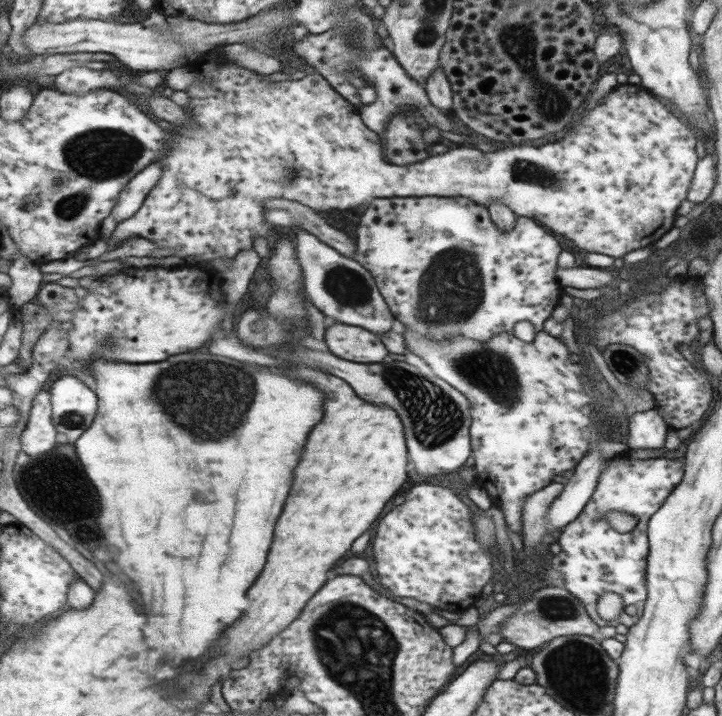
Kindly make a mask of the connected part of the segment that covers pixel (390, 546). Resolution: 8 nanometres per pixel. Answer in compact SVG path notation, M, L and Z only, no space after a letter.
M414 486L404 504L382 518L372 546L380 582L392 596L414 598L442 610L462 612L494 576L492 560L476 540L470 508L442 486Z

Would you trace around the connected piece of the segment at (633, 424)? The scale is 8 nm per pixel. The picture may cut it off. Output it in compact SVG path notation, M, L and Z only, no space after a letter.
M656 410L634 413L628 423L627 445L629 448L662 448L668 426Z

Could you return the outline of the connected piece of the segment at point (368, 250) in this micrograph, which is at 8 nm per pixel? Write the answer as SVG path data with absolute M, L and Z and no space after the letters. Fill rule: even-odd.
M376 198L366 208L360 226L356 228L356 242L354 260L363 267L368 267L392 315L402 324L406 324L411 331L432 340L466 337L486 342L500 333L513 334L512 328L516 328L522 320L531 322L535 331L541 333L546 318L550 318L562 292L556 274L556 260L562 252L560 242L529 217L518 217L515 225L508 232L504 232L492 222L489 210L471 198ZM394 236L406 238L406 244L400 246L400 240L394 240L394 244L398 246L398 250L406 248L404 252L408 254L402 254L400 250L398 258L394 258L394 254L388 252L390 244L372 244L374 240L388 240ZM390 258L394 258L398 266L390 266Z

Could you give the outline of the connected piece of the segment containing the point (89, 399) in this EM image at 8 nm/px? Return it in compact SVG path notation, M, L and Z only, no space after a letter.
M61 376L50 392L59 442L75 443L97 421L101 398L94 388L77 376Z

